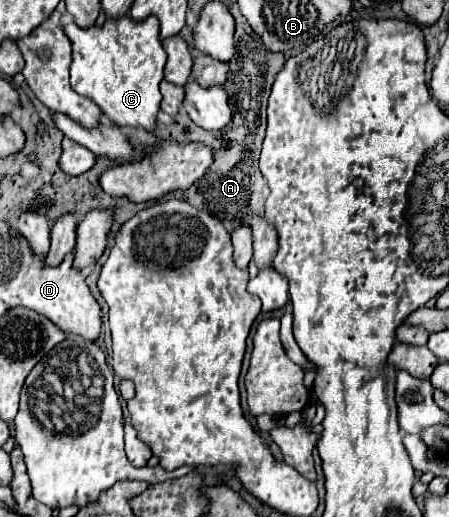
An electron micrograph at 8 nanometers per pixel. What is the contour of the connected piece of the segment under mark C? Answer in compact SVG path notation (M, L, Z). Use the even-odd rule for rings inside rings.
M124 16L118 20L106 20L102 28L78 28L74 22L64 24L64 32L72 40L72 64L70 86L76 94L100 106L116 126L156 130L156 114L160 110L162 94L160 82L164 80L166 52L160 42L160 28L156 18L134 22Z

